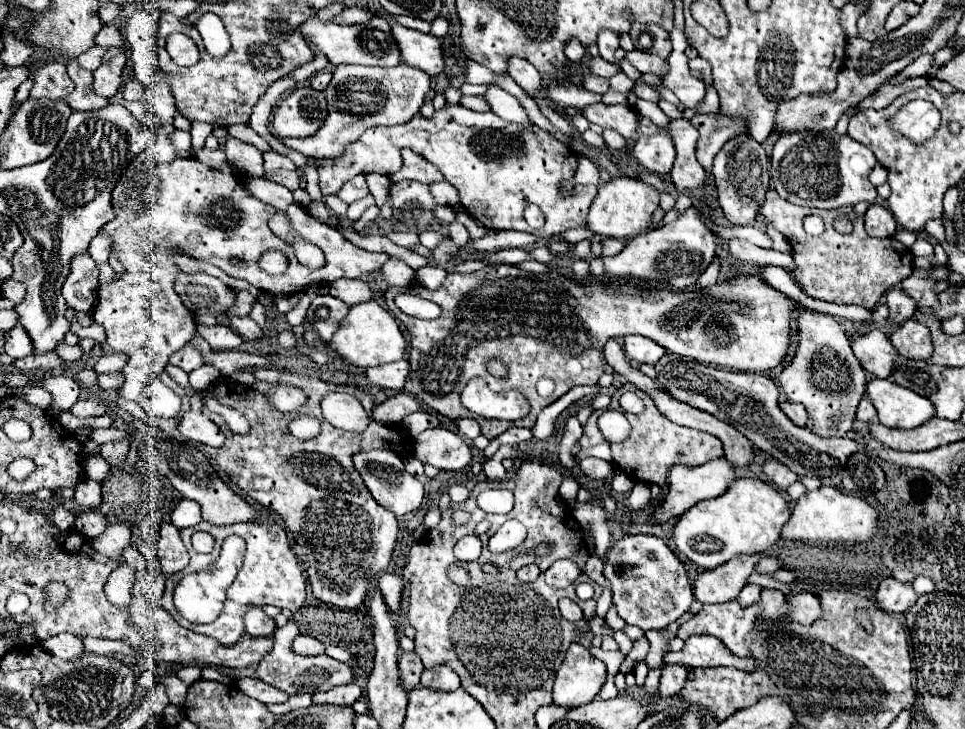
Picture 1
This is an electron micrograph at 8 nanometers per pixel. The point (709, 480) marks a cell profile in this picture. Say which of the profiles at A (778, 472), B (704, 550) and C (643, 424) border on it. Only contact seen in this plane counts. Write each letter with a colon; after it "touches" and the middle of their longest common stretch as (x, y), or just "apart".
A: apart
B: touches (708, 499)
C: touches (690, 465)

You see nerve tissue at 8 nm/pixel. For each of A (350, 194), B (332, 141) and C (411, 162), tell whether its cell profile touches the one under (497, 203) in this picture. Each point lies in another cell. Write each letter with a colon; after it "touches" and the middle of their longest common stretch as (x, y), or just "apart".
A: touches (347, 181)
B: touches (367, 129)
C: touches (419, 156)

